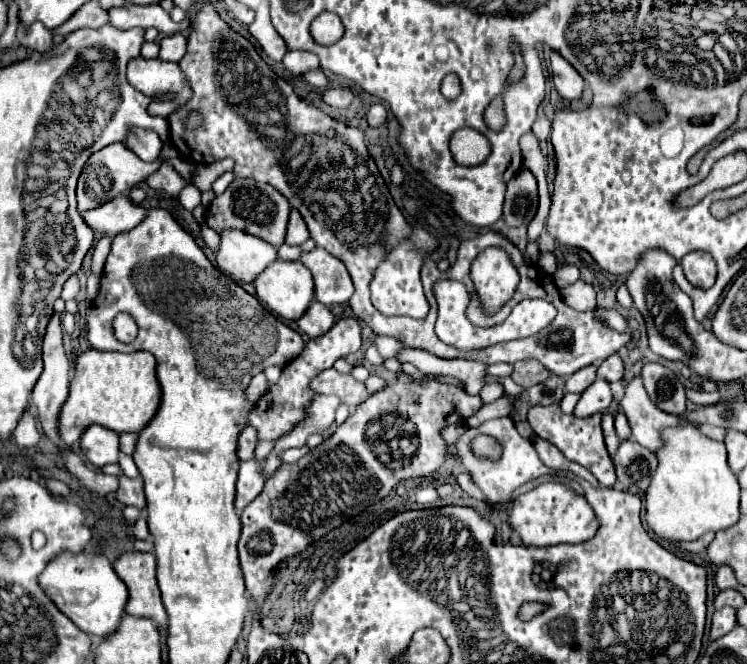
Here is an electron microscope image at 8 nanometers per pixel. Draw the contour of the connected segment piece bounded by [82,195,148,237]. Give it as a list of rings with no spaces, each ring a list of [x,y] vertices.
[[[118,195],[116,199],[104,203],[102,207],[82,213],[84,221],[92,229],[110,237],[140,225],[140,221],[144,221],[144,215],[148,215],[148,209],[136,205],[128,195]]]

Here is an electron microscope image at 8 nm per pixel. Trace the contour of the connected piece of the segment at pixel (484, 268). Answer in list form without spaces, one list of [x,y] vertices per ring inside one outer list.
[[[488,247],[476,257],[470,277],[488,315],[496,313],[512,297],[520,281],[510,257],[498,247]]]

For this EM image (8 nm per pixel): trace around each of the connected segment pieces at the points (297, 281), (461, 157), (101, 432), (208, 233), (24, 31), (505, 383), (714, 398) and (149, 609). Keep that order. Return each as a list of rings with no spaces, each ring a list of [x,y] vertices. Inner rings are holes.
[[[278,259],[276,263],[272,263],[270,267],[266,267],[254,281],[256,287],[256,295],[258,301],[262,305],[266,305],[268,309],[272,309],[274,313],[278,313],[280,317],[288,319],[288,321],[298,321],[306,309],[310,307],[310,303],[314,301],[314,281],[312,281],[312,273],[300,263],[300,261],[282,261]]]
[[[460,129],[450,139],[450,151],[454,161],[460,165],[478,165],[482,159],[488,157],[490,143],[480,135],[480,131]]]
[[[92,425],[82,433],[80,443],[82,443],[84,455],[92,465],[102,467],[108,463],[118,463],[120,433],[100,425]]]
[[[202,225],[202,237],[204,237],[206,245],[208,245],[212,251],[218,251],[218,247],[220,247],[220,235],[218,235],[216,231],[212,231],[212,229],[208,229],[206,225]]]
[[[32,23],[32,27],[18,27],[18,43],[38,53],[50,53],[54,47],[52,31],[48,31],[42,23]]]
[[[488,375],[486,377],[485,383],[493,383],[493,382],[499,382],[502,384],[502,387],[504,387],[504,391],[508,393],[508,395],[518,395],[518,393],[522,393],[522,387],[518,387],[510,377],[495,377]]]
[[[686,388],[687,399],[690,399],[692,403],[696,405],[714,405],[720,401],[720,393],[714,391],[714,393],[704,393],[704,391],[695,391]]]
[[[130,551],[118,557],[114,571],[126,583],[130,591],[128,615],[154,619],[158,625],[166,625],[168,615],[160,599],[160,589],[156,581],[156,555]]]

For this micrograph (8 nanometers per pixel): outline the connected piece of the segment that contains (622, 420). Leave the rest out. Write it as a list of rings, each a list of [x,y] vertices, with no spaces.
[[[618,411],[618,413],[614,415],[614,419],[616,419],[616,433],[618,433],[618,437],[620,437],[620,439],[630,439],[632,435],[630,435],[630,427],[628,427],[626,415],[624,415],[622,411]]]

